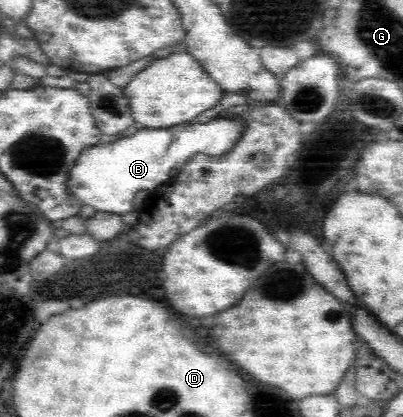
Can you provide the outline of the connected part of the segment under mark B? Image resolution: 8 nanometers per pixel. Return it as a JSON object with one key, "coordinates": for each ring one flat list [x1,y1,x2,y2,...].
{"coordinates":[[234,109,230,112,223,112,206,123,194,123,192,121,185,124,178,124,171,128,146,128,138,126,129,134,119,137,114,142,105,142,98,146,92,146,84,151,80,157,76,158,75,165,70,171,70,190,84,205,85,211,103,211,116,213,126,217,124,213,136,210,136,195,140,191,153,190,161,183,168,181,172,177,172,167,180,167,188,163,192,155,224,155,232,151,233,144,240,139,241,132,244,131,244,122,238,118,240,110]]}

